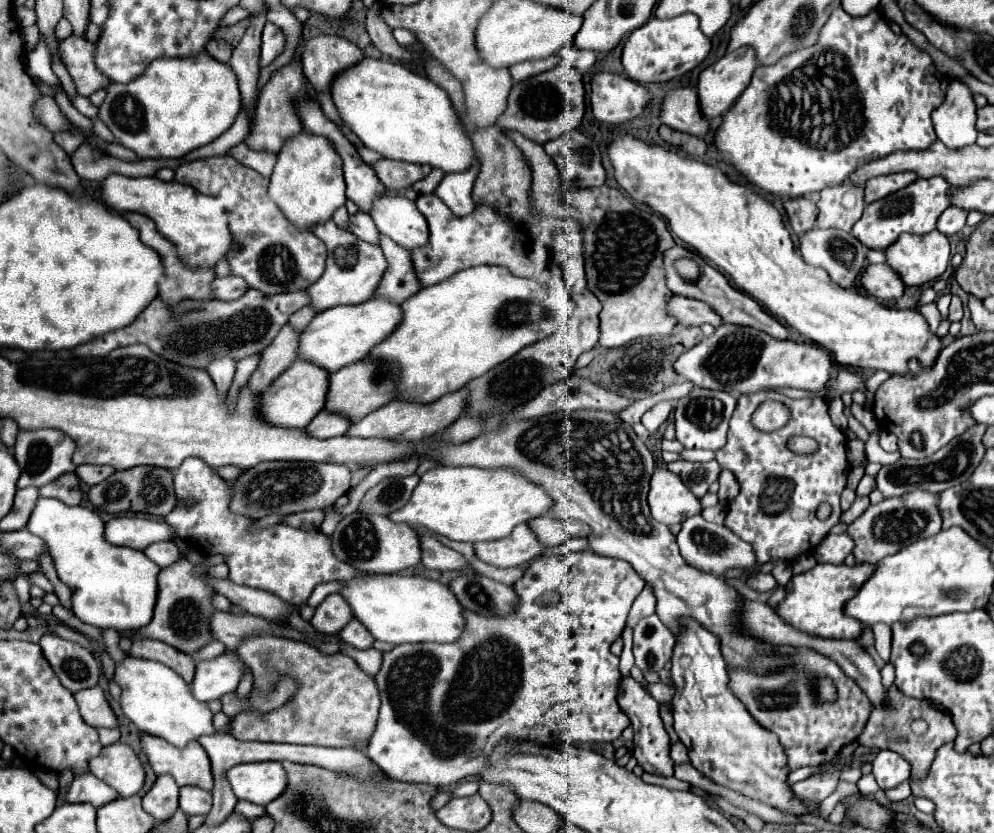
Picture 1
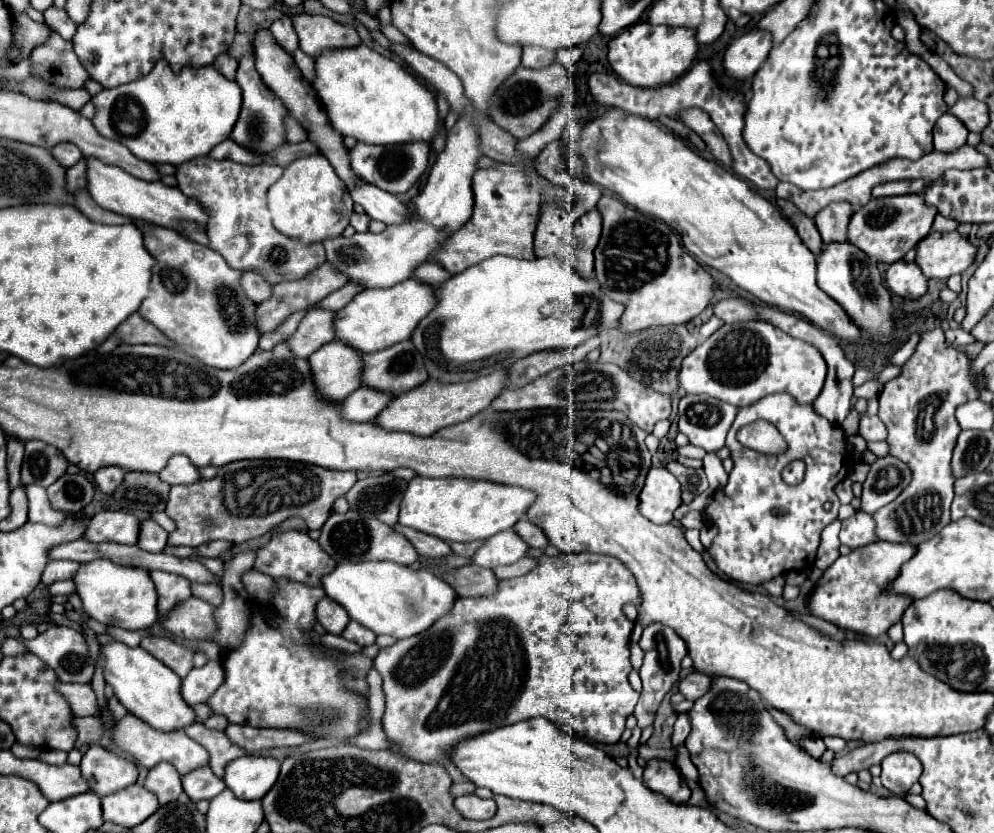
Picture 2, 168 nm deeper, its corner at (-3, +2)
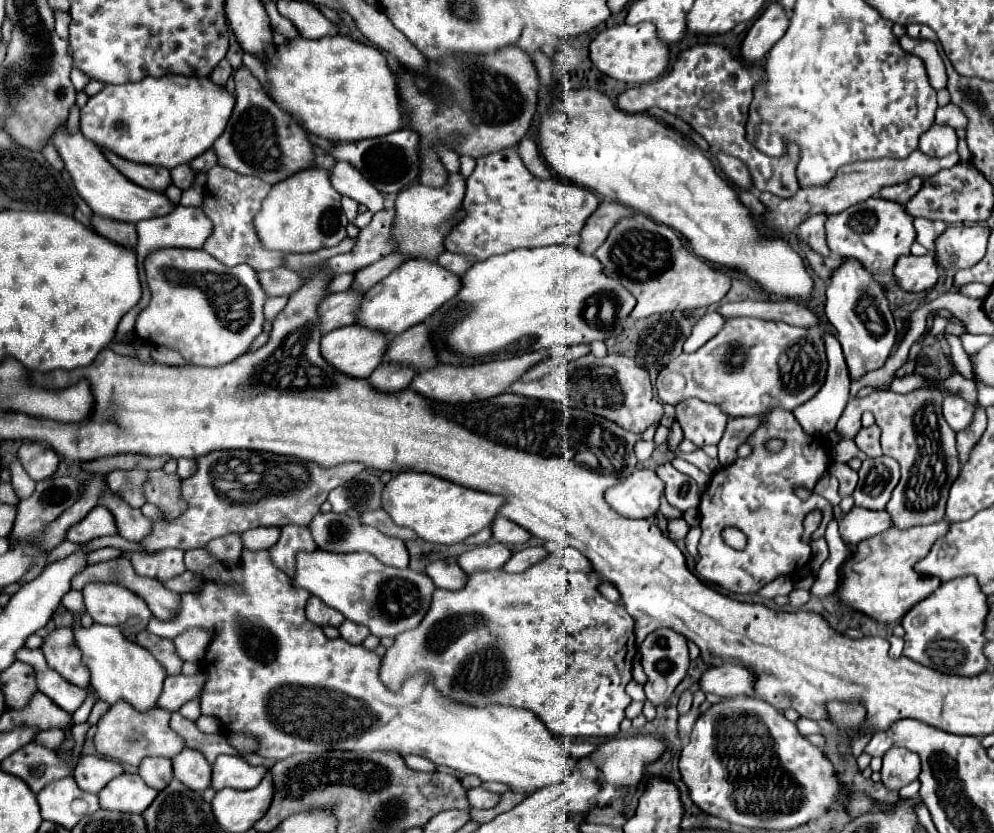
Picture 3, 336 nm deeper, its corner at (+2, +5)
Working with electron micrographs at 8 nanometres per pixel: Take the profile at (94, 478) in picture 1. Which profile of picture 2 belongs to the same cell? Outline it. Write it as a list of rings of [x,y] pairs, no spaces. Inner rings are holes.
[[[104,466],[94,472],[96,486],[106,494],[110,494],[122,482],[122,478],[124,478],[124,470],[118,466]]]

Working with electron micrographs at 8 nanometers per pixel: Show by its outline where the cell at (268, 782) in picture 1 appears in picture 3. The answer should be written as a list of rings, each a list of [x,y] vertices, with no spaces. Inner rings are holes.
[[[219,755],[213,763],[211,771],[211,787],[215,791],[231,787],[231,789],[253,789],[265,775],[265,767],[251,767],[243,761],[243,757]]]

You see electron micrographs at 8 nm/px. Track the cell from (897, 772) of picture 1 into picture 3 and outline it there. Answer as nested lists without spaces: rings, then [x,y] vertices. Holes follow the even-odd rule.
[[[891,747],[883,757],[883,769],[881,769],[881,781],[887,789],[899,791],[901,787],[915,781],[921,773],[919,755],[905,747]]]

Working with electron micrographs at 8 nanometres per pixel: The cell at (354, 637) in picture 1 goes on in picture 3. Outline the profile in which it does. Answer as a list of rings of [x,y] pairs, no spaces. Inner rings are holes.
[[[345,621],[341,627],[341,637],[353,645],[361,645],[365,641],[365,637],[369,637],[369,629],[365,625],[359,625],[359,623],[353,623],[353,621]]]

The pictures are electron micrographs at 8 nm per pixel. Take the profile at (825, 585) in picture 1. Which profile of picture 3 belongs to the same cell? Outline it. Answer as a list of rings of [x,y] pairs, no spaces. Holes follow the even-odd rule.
[[[941,519],[931,525],[917,525],[909,529],[891,527],[879,535],[873,535],[871,539],[861,541],[855,547],[855,555],[845,565],[845,579],[835,591],[837,601],[883,623],[901,619],[913,605],[929,597],[935,587],[941,585],[937,577],[921,575],[919,571],[915,571],[915,563],[919,563],[931,551],[933,543],[941,535],[947,535],[949,527],[951,523],[947,519]]]

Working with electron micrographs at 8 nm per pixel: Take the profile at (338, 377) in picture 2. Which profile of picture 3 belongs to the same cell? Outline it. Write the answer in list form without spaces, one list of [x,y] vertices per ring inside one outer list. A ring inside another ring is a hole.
[[[347,325],[347,327],[339,327],[335,331],[329,331],[327,335],[323,335],[321,339],[321,355],[335,365],[335,369],[349,373],[351,377],[359,377],[359,379],[367,379],[381,363],[385,357],[389,345],[389,335],[381,333],[381,331],[371,331],[363,325]]]

